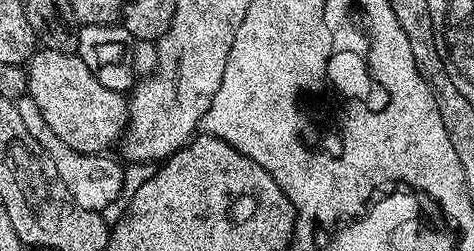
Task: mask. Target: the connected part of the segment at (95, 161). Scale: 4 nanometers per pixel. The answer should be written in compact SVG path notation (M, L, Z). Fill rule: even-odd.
M24 96L18 99L17 105L25 128L29 128L29 132L33 132L33 136L43 145L45 152L49 152L53 164L57 164L57 176L61 176L65 188L78 206L86 210L103 212L106 211L106 206L111 206L118 200L119 193L123 190L122 161L114 162L107 154L82 154L69 148L69 144L65 144L65 140L60 140L54 134L53 128L45 124L45 116L41 116L41 108L33 104L31 97Z

